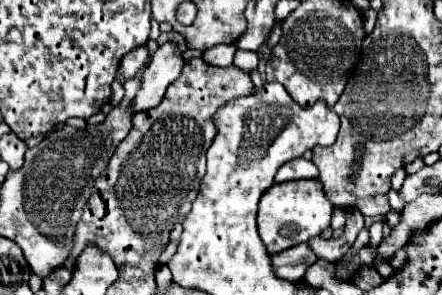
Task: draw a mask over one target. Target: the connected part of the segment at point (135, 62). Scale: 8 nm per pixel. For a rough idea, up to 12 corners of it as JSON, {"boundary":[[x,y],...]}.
{"boundary":[[147,47],[121,59],[119,73],[125,79],[137,75],[147,61]]}

